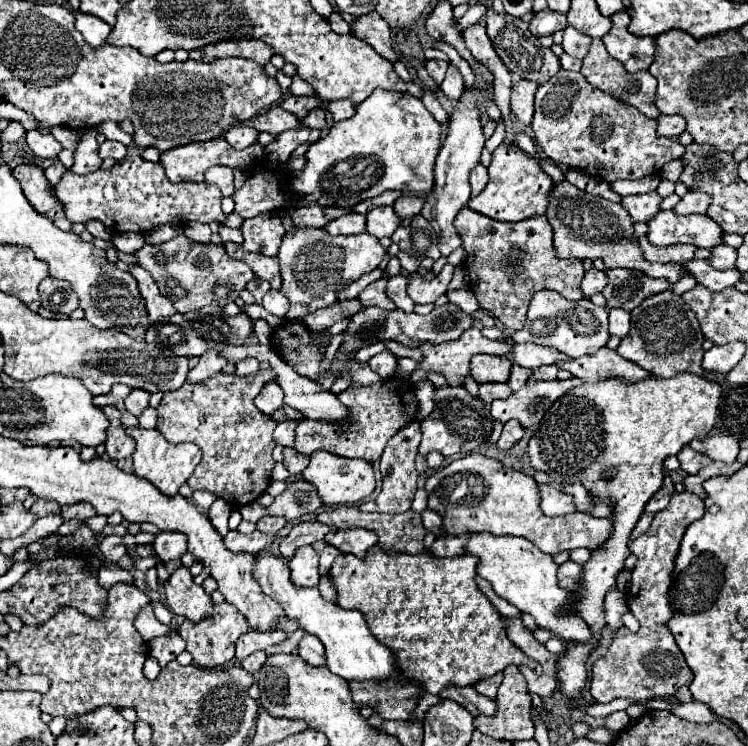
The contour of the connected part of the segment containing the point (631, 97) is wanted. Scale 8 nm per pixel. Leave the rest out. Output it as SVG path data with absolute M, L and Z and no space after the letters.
M595 38L595 40L591 42L591 48L589 48L587 56L583 58L581 74L587 78L587 82L589 82L591 86L595 86L595 88L599 88L599 90L605 90L605 92L611 94L613 98L621 100L623 104L635 106L635 108L637 108L641 114L645 114L647 118L653 118L653 120L655 120L655 118L659 116L659 110L657 110L657 106L655 106L655 102L653 102L653 98L655 98L655 84L657 84L655 78L653 78L649 72L637 72L637 74L627 72L621 62L613 60L613 58L607 54L607 50L605 50L605 46L603 46L603 42L601 42L599 38Z

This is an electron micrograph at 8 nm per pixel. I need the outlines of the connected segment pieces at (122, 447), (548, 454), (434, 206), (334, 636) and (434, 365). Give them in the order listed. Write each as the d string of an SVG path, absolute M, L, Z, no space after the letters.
M105 406L103 408L105 416L109 418L109 428L107 428L107 438L105 438L105 452L111 460L121 460L127 458L135 452L135 444L133 438L127 434L127 428L121 422L121 412L113 406Z
M681 372L673 378L655 378L649 376L645 380L639 380L637 384L627 384L621 378L609 378L599 380L595 384L581 384L577 388L571 388L567 394L557 398L557 402L545 412L541 424L537 426L533 438L529 440L529 458L535 470L547 472L555 482L579 482L583 484L593 496L597 498L611 498L615 502L615 516L613 516L613 534L607 540L605 548L593 550L591 560L583 566L583 590L577 592L577 612L593 630L593 640L589 644L567 644L565 654L559 658L557 678L561 682L561 688L565 696L578 699L581 690L585 686L587 670L585 660L589 658L589 652L593 650L595 642L601 638L601 628L605 624L603 616L603 596L615 586L617 574L623 570L625 558L629 552L629 534L633 526L637 524L639 516L643 514L643 508L647 500L661 488L663 484L663 462L669 454L677 454L683 446L687 446L693 438L705 438L707 432L713 428L715 416L717 416L717 402L721 398L721 386L717 382L711 382L703 376Z
M469 88L461 96L453 116L451 116L451 126L449 134L445 138L445 144L441 146L437 154L437 164L435 164L435 174L437 182L431 194L425 196L425 206L421 214L431 222L433 230L439 236L439 250L443 256L449 256L453 250L461 246L461 238L457 230L453 228L453 220L457 212L469 202L471 198L471 186L469 186L469 172L479 164L479 154L485 144L485 136L479 124L479 92L471 92Z
M263 550L261 556L257 558L257 564L253 568L253 576L255 580L261 584L263 592L267 596L271 596L289 618L297 618L299 620L299 628L303 628L305 632L317 636L323 646L325 646L325 654L327 654L327 668L335 674L341 676L345 680L357 680L357 682L389 682L393 680L395 684L413 684L417 686L417 698L421 698L425 694L425 686L421 686L421 682L417 680L409 680L395 664L397 658L393 656L393 652L389 648L385 648L383 644L379 644L377 638L373 638L365 616L359 610L345 610L333 602L327 602L317 588L295 588L289 580L289 566L277 558L273 552Z
M469 328L457 340L441 342L441 344L421 344L419 350L423 354L423 360L419 362L419 368L411 374L411 380L417 384L419 380L427 380L427 374L429 372L435 372L435 374L441 374L447 380L449 386L457 388L457 386L463 386L463 378L469 378L471 376L471 372L469 372L471 356L475 356L475 354L507 356L509 354L509 344L507 342L499 342L499 340L489 340L489 338L481 336L479 328Z

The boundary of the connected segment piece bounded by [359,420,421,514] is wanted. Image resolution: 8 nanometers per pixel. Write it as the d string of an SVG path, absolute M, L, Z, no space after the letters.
M411 422L407 424L407 428L401 428L401 432L397 432L385 446L385 452L381 456L379 462L379 470L381 470L381 478L383 478L383 486L381 492L375 500L369 500L365 504L359 506L361 512L387 512L387 514L399 514L411 508L413 502L413 494L417 490L417 470L415 470L415 456L417 456L417 448L421 442L421 428L419 422Z

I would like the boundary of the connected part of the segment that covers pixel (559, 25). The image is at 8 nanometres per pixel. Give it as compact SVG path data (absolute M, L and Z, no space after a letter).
M543 10L543 12L537 12L533 16L533 20L529 22L529 32L535 36L549 36L557 30L563 30L565 26L567 26L565 14L557 14L553 10Z

